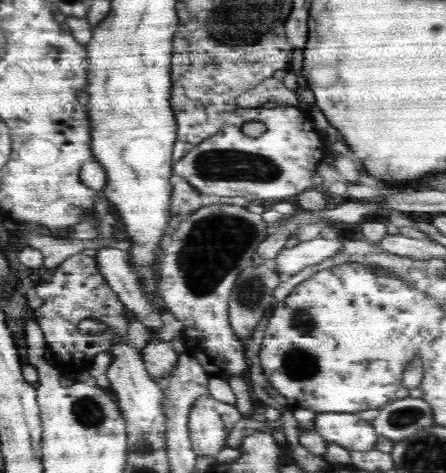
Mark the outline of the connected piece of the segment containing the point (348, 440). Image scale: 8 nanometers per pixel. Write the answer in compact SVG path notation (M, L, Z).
M317 414L315 432L327 442L339 444L351 452L368 452L375 449L377 431L361 420L359 414Z

